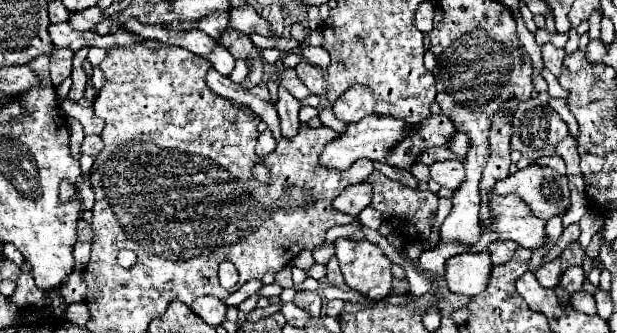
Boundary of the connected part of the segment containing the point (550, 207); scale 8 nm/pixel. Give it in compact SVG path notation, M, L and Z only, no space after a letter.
M529 164L527 168L523 170L517 170L515 174L507 176L505 180L499 180L493 188L495 194L517 194L529 208L531 212L537 216L537 218L543 218L543 220L549 220L551 216L555 214L561 214L567 204L569 204L569 184L567 184L567 178L565 176L557 176L555 170L547 168L547 166L539 166L539 164Z

